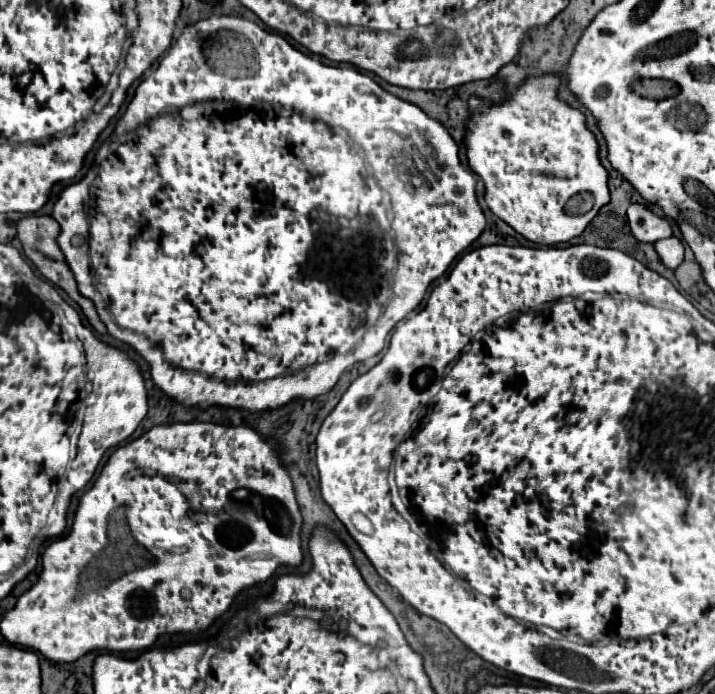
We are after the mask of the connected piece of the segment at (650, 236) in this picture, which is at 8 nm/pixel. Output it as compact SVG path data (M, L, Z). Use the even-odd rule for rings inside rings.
M639 203L629 205L627 221L629 221L631 233L639 241L645 241L645 243L655 243L657 239L665 239L665 237L673 235L671 223L665 217L655 215L651 209L647 209L645 205L639 205Z

